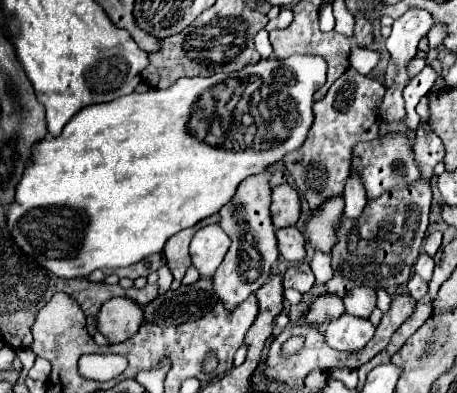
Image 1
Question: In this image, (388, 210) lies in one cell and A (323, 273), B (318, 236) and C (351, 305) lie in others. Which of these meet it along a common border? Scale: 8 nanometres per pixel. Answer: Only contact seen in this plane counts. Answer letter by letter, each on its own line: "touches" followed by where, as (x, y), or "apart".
A: touches (332, 269)
B: touches (335, 235)
C: touches (359, 285)

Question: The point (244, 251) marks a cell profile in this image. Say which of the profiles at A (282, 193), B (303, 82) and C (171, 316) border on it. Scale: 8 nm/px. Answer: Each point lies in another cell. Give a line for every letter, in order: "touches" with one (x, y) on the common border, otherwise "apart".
A: touches (269, 209)
B: touches (242, 181)
C: touches (214, 290)

